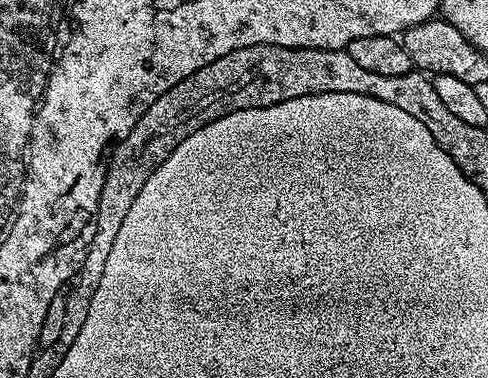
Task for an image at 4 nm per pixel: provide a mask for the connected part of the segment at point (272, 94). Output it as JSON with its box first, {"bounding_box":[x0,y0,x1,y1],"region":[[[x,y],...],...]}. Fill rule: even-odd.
{"bounding_box":[79,44,435,284],"region":[[[272,44],[245,46],[241,50],[233,50],[209,62],[209,66],[201,66],[201,70],[177,82],[177,86],[165,90],[165,94],[161,94],[161,98],[157,98],[157,102],[153,102],[153,106],[149,106],[145,114],[141,114],[137,126],[129,130],[127,137],[110,149],[109,159],[105,164],[101,194],[97,202],[93,242],[87,251],[91,256],[91,264],[85,264],[79,284],[87,284],[87,280],[99,280],[99,271],[103,268],[105,254],[111,248],[111,240],[115,240],[115,228],[119,228],[119,224],[129,211],[129,206],[133,206],[137,190],[145,186],[145,177],[153,174],[155,167],[165,158],[169,158],[171,151],[181,142],[185,142],[189,134],[237,110],[277,106],[289,102],[289,98],[301,98],[322,92],[357,94],[358,76],[363,76],[365,91],[361,93],[362,96],[375,98],[379,95],[381,102],[387,104],[387,108],[394,106],[404,114],[412,112],[413,105],[405,98],[399,97],[397,93],[391,92],[395,86],[415,88],[427,82],[423,88],[424,94],[428,98],[434,97],[435,94],[434,83],[429,82],[426,75],[415,70],[407,76],[382,76],[373,74],[369,70],[361,70],[357,62],[349,58],[346,50],[330,52],[316,48],[286,48]]]}

